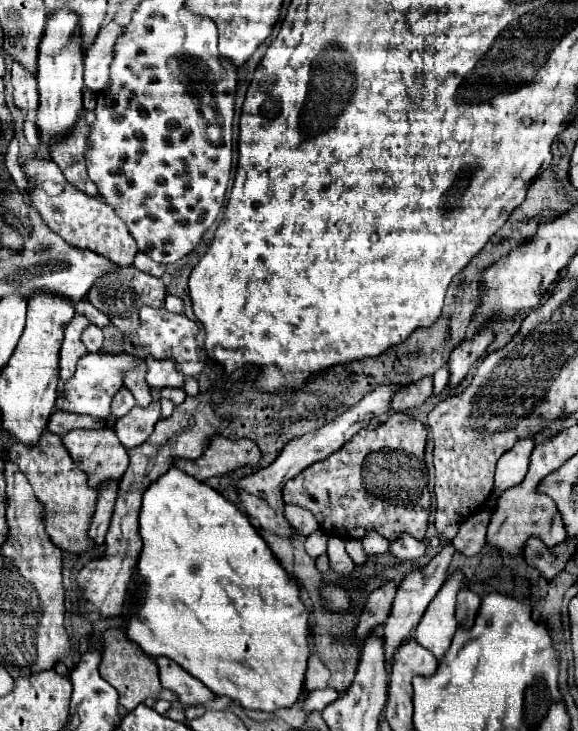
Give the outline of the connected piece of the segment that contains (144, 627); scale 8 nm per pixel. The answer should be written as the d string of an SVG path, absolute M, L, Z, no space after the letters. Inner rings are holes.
M172 467L166 475L162 475L162 479L154 481L146 489L146 495L144 495L144 501L142 501L142 511L140 511L140 535L142 535L144 547L142 547L136 571L146 581L146 585L138 593L136 607L132 605L128 609L128 625L126 627L128 627L130 639L134 639L142 647L142 651L146 651L146 655L150 655L150 657L164 655L164 657L174 659L192 677L200 679L214 695L226 695L232 701L238 701L246 709L278 711L282 707L296 705L300 701L302 693L304 693L306 667L308 667L308 657L310 657L310 649L308 649L308 639L306 637L308 637L308 633L312 629L312 623L310 623L312 609L306 609L304 601L300 599L302 587L298 585L296 579L292 579L288 575L288 571L282 567L282 563L274 557L274 553L270 551L266 541L258 535L258 531L252 527L248 517L244 513L240 513L236 505L226 501L210 485L206 485L202 481L196 481L194 477L186 475L184 471Z

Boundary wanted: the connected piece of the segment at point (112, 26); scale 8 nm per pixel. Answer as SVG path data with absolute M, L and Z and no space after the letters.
M112 19L98 33L94 45L86 51L84 59L84 85L92 91L102 91L110 83L110 63L114 59L116 39L122 35L122 27Z

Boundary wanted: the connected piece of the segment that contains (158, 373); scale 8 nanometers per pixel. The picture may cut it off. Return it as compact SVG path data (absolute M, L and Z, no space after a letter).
M148 357L146 365L148 365L146 381L154 391L164 389L164 387L182 387L184 385L184 375L178 371L178 363L174 359Z

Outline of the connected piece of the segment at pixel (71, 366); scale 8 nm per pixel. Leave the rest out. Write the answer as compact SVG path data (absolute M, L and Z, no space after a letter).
M76 315L70 325L66 327L66 333L64 333L64 343L62 343L62 349L60 349L60 379L62 381L68 381L74 371L76 371L76 361L86 355L86 347L84 343L80 341L80 335L82 331L90 325L88 317L86 315Z

